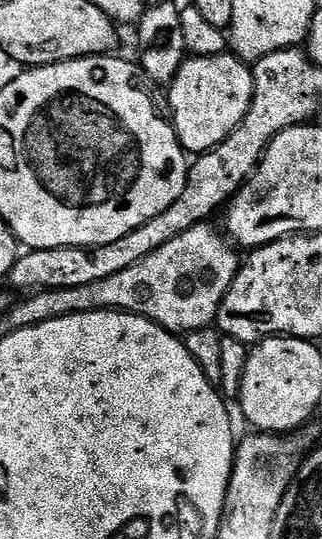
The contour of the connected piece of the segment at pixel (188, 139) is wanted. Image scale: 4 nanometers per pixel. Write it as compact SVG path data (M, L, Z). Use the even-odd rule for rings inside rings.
M231 53L188 57L167 91L172 106L170 122L180 138L180 146L188 153L203 153L226 141L242 117L246 117L252 104L252 67Z

